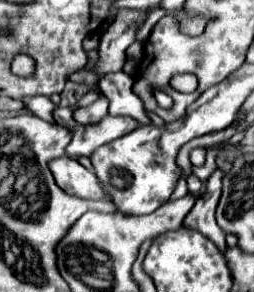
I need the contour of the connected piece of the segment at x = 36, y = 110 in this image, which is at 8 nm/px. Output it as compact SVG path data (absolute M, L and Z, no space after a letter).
M33 96L33 98L25 98L25 108L31 110L35 116L47 120L49 124L57 124L53 118L53 110L57 108L57 104L53 104L53 100L49 96Z

